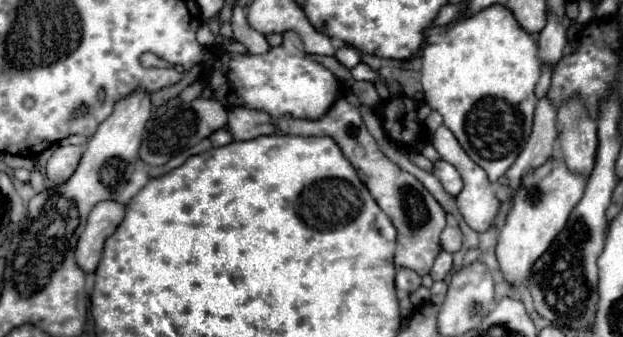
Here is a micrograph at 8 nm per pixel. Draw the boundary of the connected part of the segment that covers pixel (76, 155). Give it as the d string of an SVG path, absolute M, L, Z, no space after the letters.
M57 146L47 162L47 178L53 184L63 184L75 172L83 154L83 146Z

